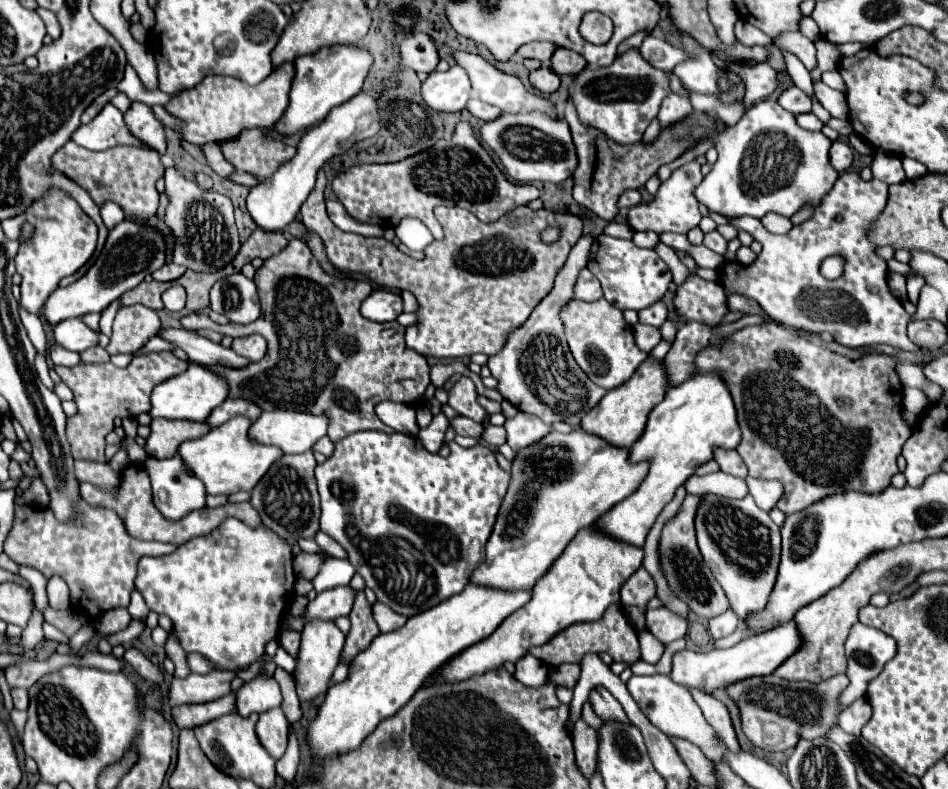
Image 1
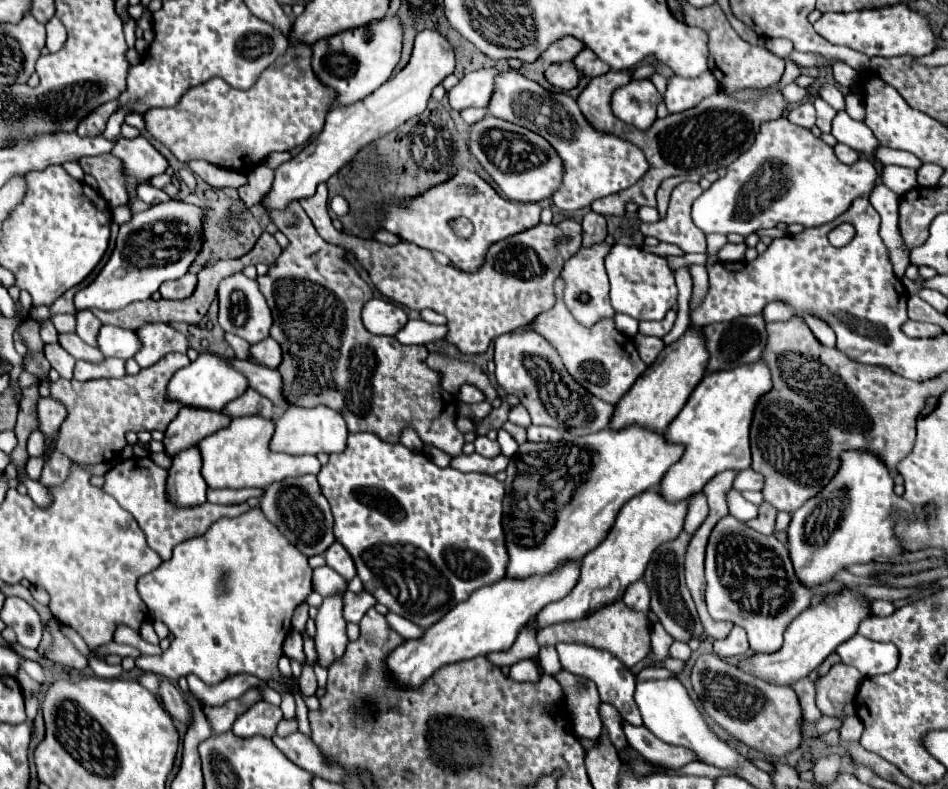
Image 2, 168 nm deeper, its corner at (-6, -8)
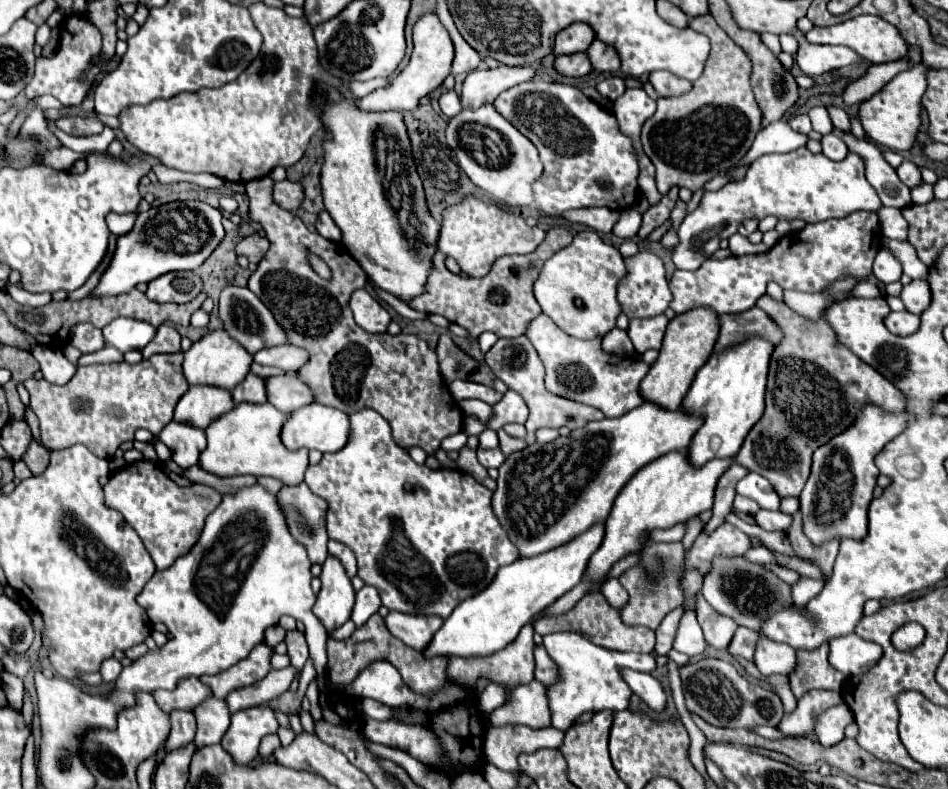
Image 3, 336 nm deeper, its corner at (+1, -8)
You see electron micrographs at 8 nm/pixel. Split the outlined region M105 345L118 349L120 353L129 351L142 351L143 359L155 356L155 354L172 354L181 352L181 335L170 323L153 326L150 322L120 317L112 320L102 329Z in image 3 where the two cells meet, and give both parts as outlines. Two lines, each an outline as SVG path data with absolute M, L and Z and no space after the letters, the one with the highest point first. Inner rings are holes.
M120 317L102 329L105 345L118 349L120 353L141 351L155 338L157 327L146 321Z
M170 323L157 326L155 338L143 348L143 359L155 356L155 354L172 354L181 352L181 335Z

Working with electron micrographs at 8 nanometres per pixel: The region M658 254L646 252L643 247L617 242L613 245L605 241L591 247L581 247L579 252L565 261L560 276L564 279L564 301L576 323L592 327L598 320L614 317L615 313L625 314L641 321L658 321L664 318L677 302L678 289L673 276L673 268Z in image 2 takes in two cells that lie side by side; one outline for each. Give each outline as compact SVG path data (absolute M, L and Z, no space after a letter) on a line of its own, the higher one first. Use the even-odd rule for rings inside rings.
M605 241L591 247L581 247L579 252L565 261L560 276L564 279L564 301L569 307L570 315L576 323L592 327L598 320L614 317L615 310L610 301L610 283L604 266L604 258L608 255L610 245Z
M617 242L610 246L604 266L610 283L611 306L618 314L625 314L641 321L658 321L664 318L677 302L678 289L673 268L658 254L646 252L643 247Z

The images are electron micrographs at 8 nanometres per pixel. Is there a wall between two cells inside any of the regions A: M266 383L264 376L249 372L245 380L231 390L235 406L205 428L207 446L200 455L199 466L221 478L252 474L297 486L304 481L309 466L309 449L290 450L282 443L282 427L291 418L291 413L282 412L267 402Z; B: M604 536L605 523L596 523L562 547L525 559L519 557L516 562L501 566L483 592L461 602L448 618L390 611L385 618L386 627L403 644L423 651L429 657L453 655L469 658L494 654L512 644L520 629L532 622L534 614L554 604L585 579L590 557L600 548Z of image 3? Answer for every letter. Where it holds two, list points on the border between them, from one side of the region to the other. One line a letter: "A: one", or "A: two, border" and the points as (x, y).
A: two, border (266, 401), (261, 403), (240, 402), (235, 404)
B: two, border (445, 619), (433, 635), (423, 650)

